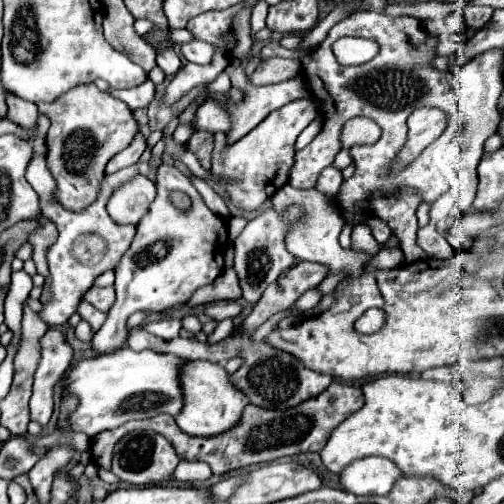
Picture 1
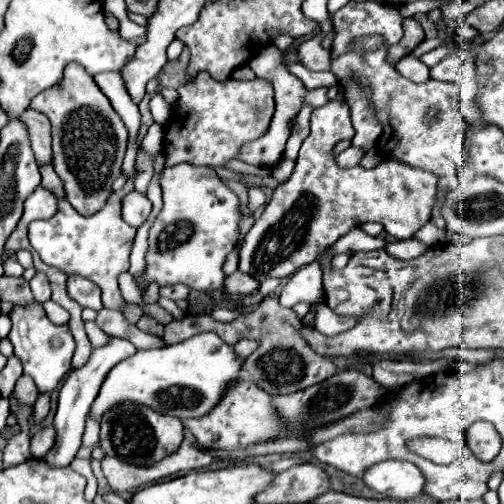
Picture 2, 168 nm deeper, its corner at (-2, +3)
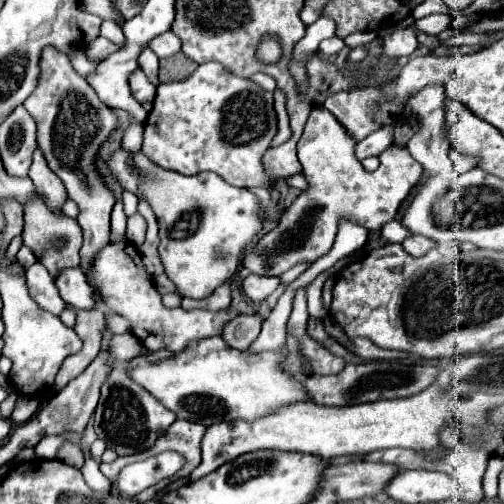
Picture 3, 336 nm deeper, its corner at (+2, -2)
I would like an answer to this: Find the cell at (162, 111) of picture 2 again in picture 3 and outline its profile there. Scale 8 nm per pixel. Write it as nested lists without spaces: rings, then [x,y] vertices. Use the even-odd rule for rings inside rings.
[[[142,68],[134,70],[130,74],[130,86],[132,86],[132,96],[136,100],[150,100],[154,102],[154,96],[156,96],[156,86],[146,78],[146,74],[142,72]]]

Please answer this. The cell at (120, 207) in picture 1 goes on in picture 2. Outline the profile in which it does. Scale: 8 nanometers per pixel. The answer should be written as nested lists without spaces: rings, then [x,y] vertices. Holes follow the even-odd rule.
[[[132,191],[122,199],[122,219],[132,227],[140,227],[148,219],[150,211],[152,203],[146,197],[146,193]]]

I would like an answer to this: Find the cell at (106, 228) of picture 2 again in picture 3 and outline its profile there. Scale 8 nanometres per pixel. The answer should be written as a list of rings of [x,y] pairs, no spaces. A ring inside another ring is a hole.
[[[112,242],[108,244],[94,262],[92,280],[100,286],[100,294],[104,294],[104,304],[112,314],[120,314],[132,322],[132,332],[148,350],[168,348],[172,352],[182,352],[190,342],[204,340],[210,336],[222,336],[224,326],[238,318],[240,312],[232,306],[220,312],[208,310],[184,310],[184,308],[166,308],[162,304],[162,296],[156,290],[154,280],[146,272],[142,264],[142,256],[136,246],[130,242]]]

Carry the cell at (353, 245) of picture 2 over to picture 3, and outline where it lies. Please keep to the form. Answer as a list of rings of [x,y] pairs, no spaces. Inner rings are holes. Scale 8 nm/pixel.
[[[244,314],[244,318],[238,318],[228,326],[228,334],[224,334],[226,344],[238,350],[248,350],[252,342],[258,338],[262,328],[262,318],[260,314]]]

